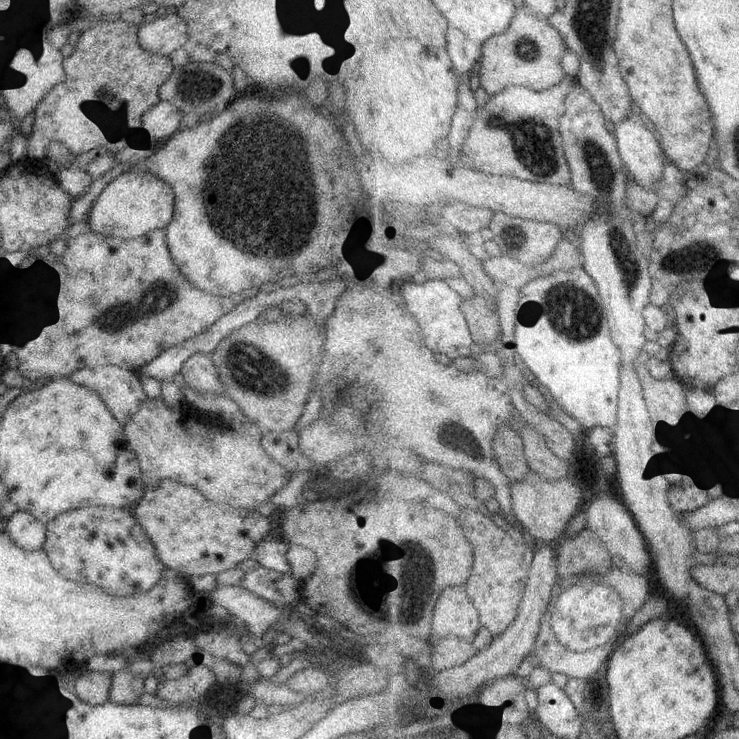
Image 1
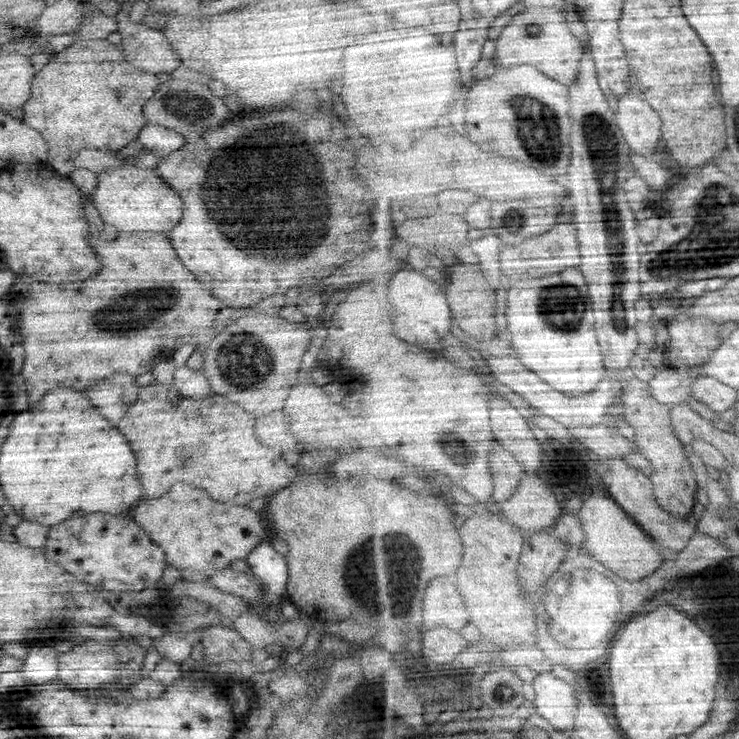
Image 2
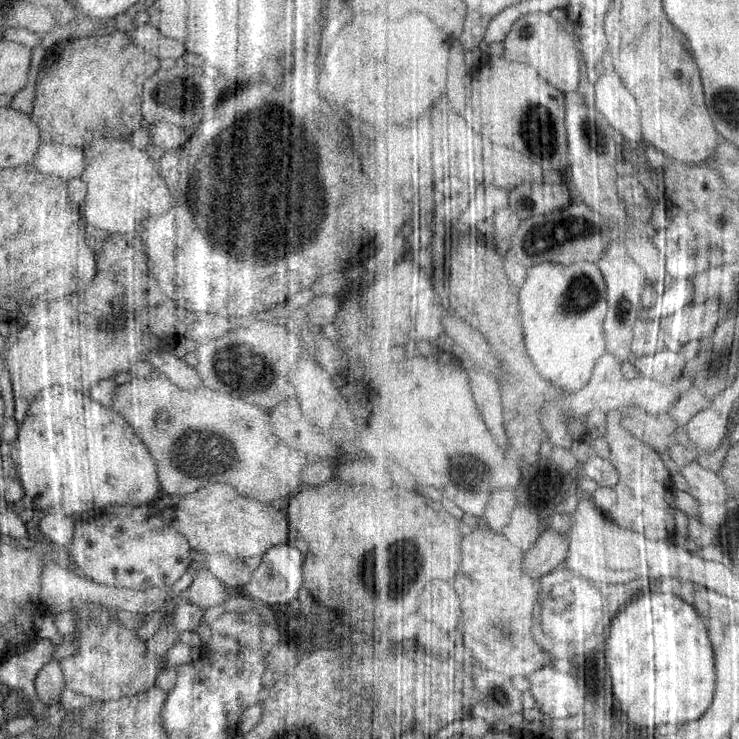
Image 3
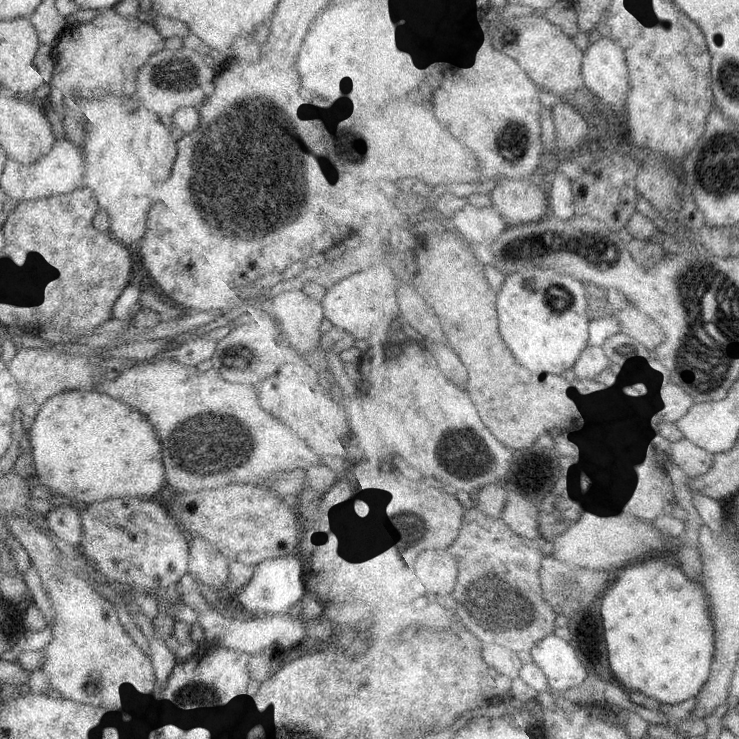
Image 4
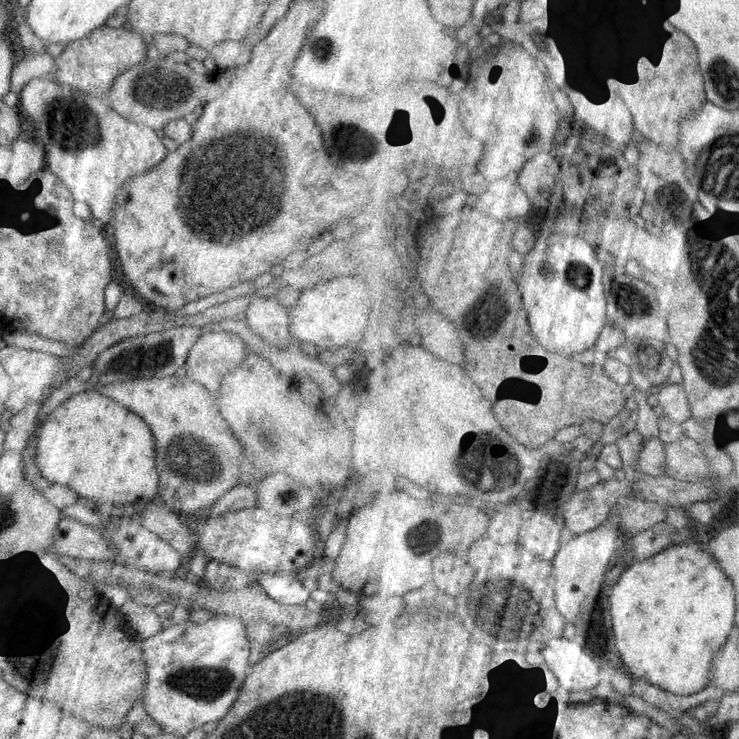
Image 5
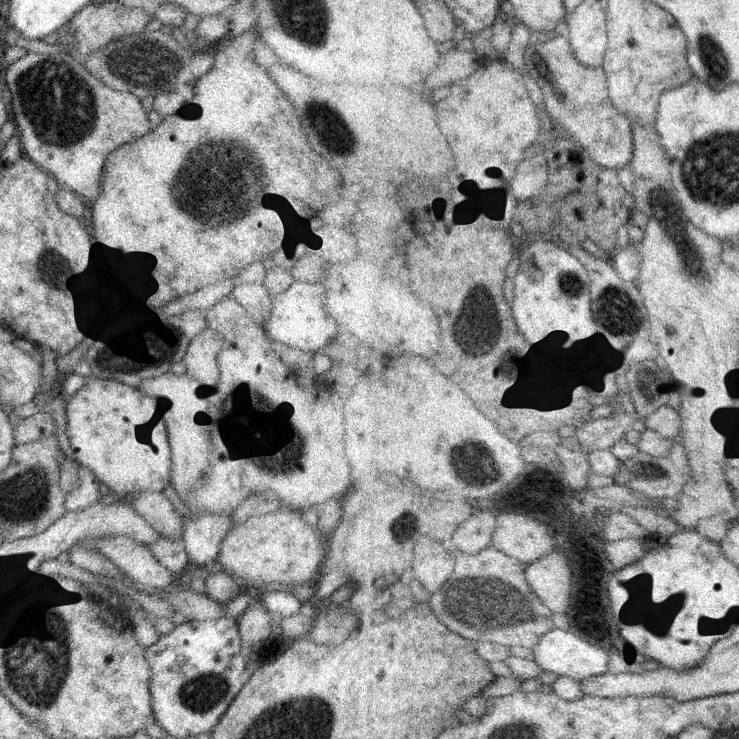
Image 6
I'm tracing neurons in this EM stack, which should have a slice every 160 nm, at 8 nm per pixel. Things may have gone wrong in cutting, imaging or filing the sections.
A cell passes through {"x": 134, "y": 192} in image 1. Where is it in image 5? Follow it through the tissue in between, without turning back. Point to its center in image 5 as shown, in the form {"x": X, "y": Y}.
{"x": 89, "y": 149}

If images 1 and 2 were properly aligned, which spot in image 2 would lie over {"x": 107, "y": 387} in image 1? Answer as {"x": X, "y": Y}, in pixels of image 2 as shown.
{"x": 108, "y": 398}

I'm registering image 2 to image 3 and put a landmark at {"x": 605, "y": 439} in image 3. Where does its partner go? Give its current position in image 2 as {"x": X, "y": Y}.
{"x": 617, "y": 427}

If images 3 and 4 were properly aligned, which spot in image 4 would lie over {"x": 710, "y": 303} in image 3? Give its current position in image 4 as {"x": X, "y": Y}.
{"x": 683, "y": 316}

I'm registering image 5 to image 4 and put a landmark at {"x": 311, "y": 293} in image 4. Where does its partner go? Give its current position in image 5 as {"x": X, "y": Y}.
{"x": 299, "y": 304}

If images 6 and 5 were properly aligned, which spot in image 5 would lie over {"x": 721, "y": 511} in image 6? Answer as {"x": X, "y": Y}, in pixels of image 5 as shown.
{"x": 718, "y": 498}

